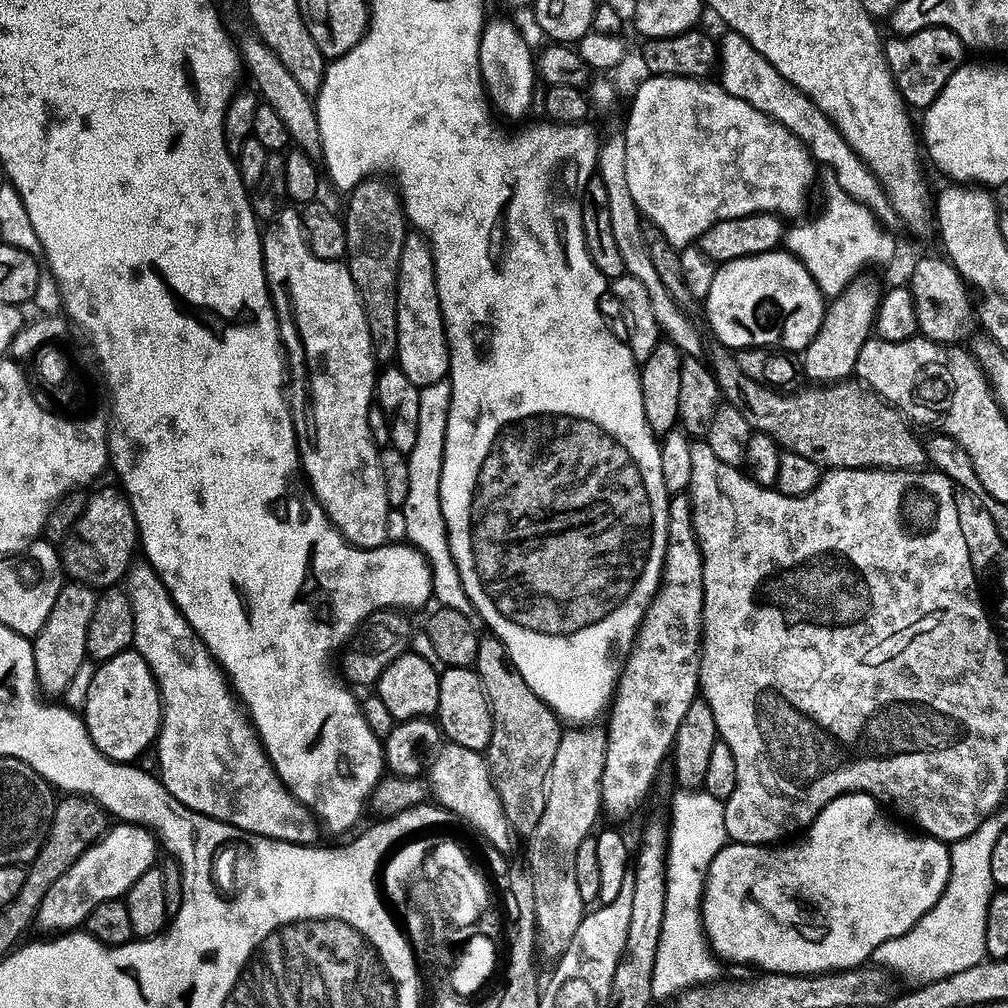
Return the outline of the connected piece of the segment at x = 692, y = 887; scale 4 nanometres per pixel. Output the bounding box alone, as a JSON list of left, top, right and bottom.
[653,788,730,1002]

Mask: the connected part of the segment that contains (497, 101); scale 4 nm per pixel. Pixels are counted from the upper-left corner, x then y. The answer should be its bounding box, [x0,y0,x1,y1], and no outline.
[480,20,538,116]

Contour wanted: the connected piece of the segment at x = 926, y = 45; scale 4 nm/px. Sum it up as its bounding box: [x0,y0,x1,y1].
[886,28,966,110]

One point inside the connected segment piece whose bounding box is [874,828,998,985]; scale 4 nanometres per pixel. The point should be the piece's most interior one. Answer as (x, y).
(951, 938)

